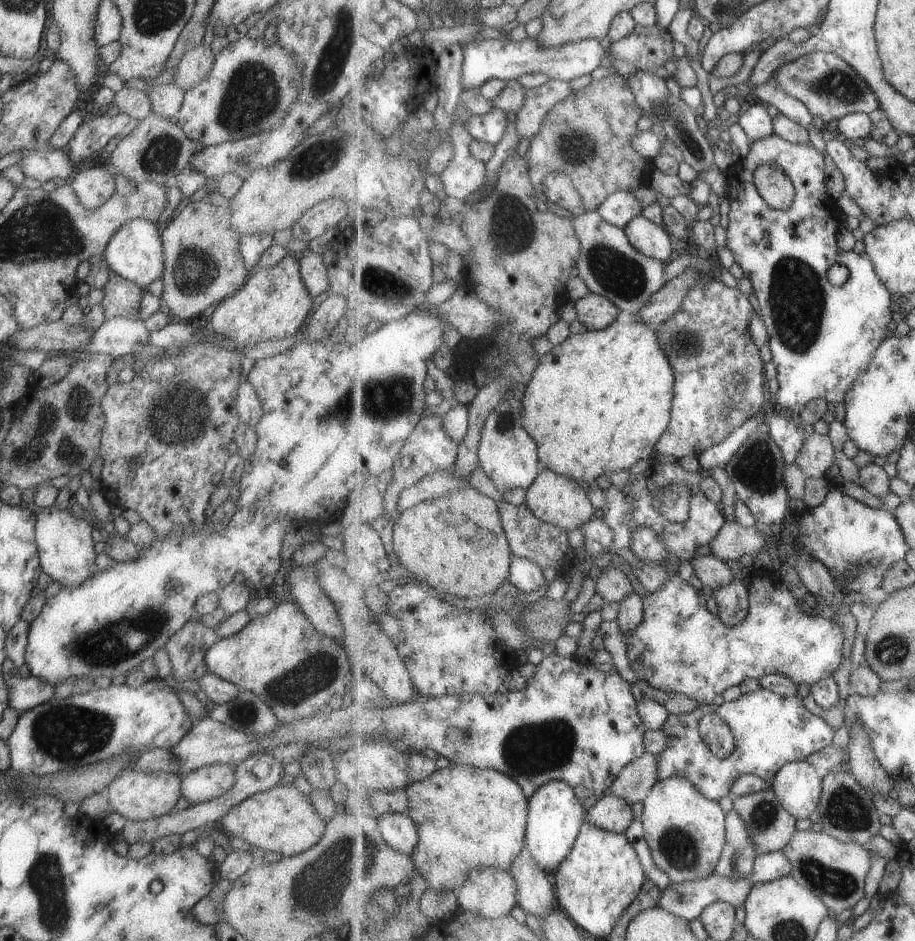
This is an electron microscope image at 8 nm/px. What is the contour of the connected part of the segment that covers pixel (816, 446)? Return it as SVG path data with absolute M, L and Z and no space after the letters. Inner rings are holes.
M814 432L808 435L797 463L805 469L809 477L825 477L828 470L836 464L836 449L829 434L822 435Z

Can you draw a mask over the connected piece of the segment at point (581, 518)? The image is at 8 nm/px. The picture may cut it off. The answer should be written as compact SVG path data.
M546 468L529 488L527 503L533 513L544 522L556 525L567 531L576 530L576 528L582 529L598 512L596 506L592 504L588 492L584 489L585 487L577 480Z

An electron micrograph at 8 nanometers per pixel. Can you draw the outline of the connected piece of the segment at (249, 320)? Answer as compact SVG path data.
M288 253L273 267L252 271L234 296L219 303L208 325L219 335L245 345L294 337L316 304L302 280L300 269L298 255Z

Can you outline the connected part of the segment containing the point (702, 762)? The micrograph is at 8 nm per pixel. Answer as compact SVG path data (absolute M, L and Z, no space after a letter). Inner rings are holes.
M764 688L751 695L742 694L739 699L718 707L702 706L693 713L671 713L662 730L669 741L667 749L657 755L659 778L688 777L706 796L718 802L732 795L734 785L744 775L755 774L773 782L788 763L808 761L814 753L832 745L836 738L836 729L820 715L812 714L797 695L782 696ZM710 712L728 722L737 738L738 748L728 759L715 755L704 742L701 720Z

